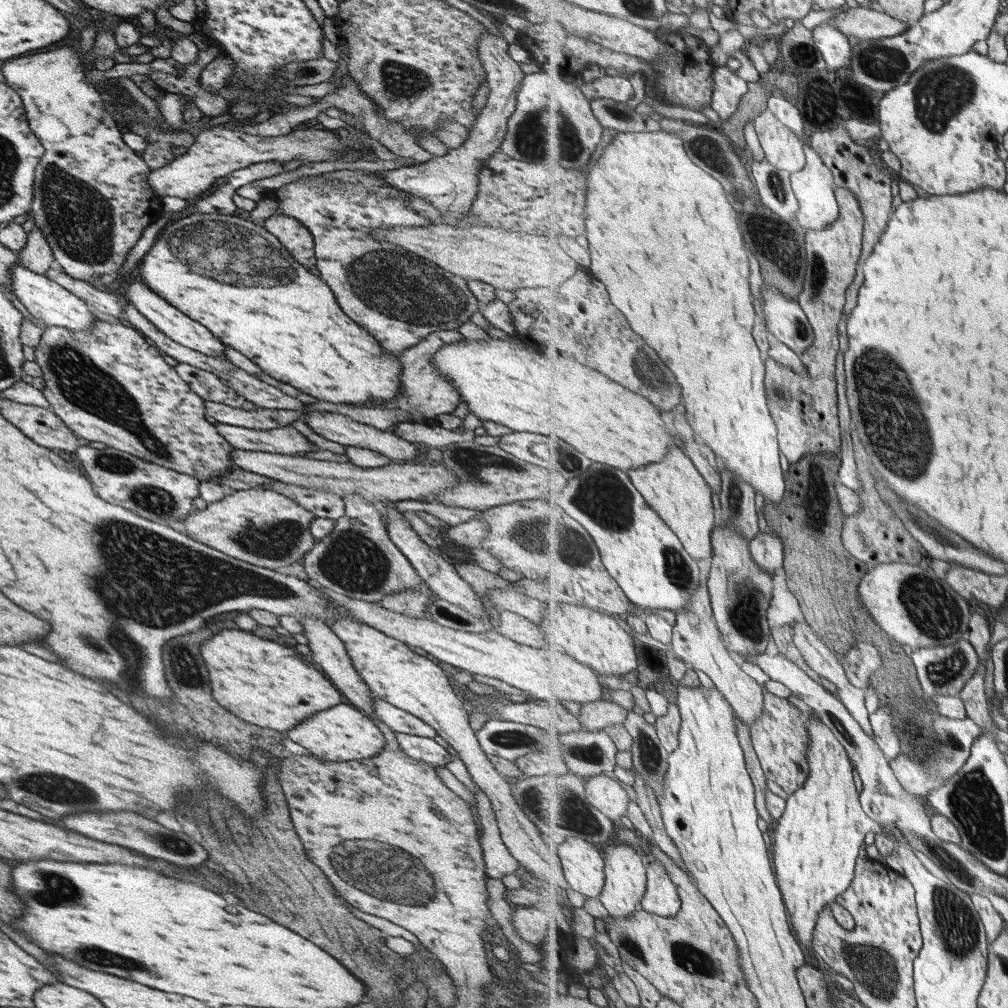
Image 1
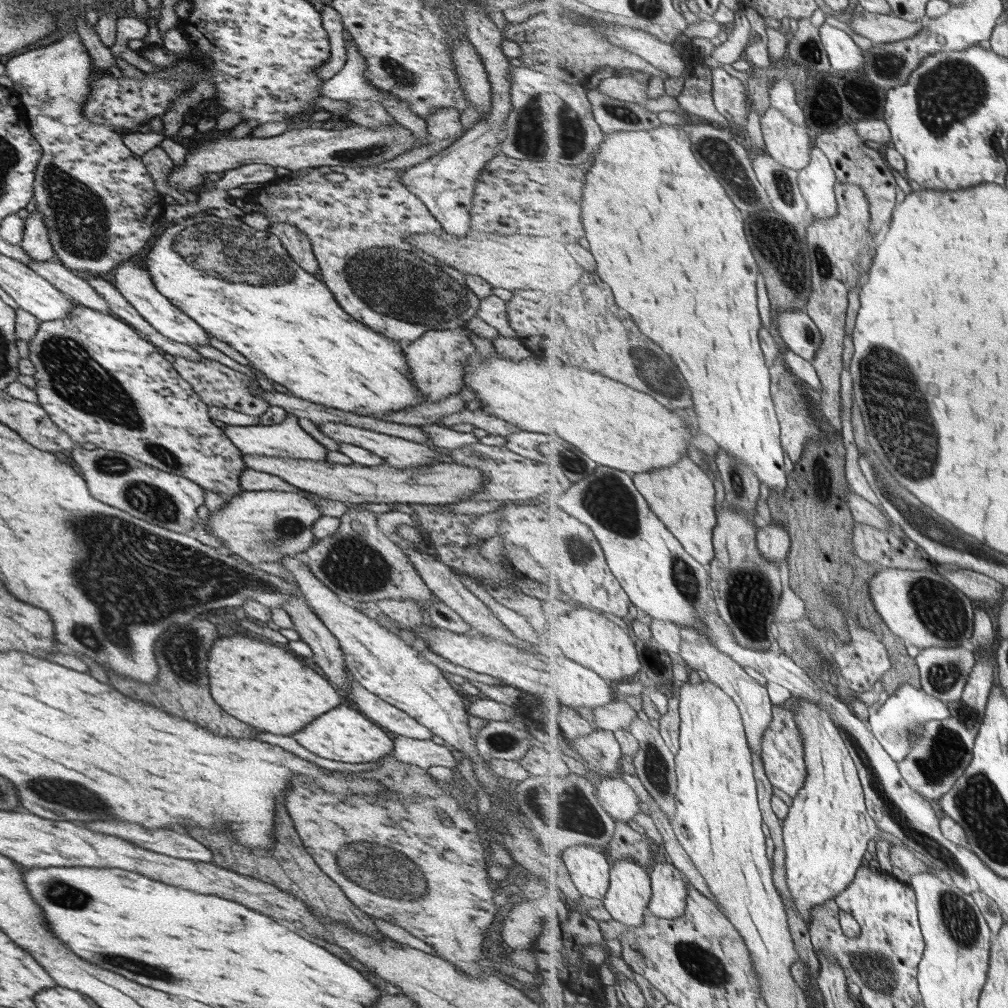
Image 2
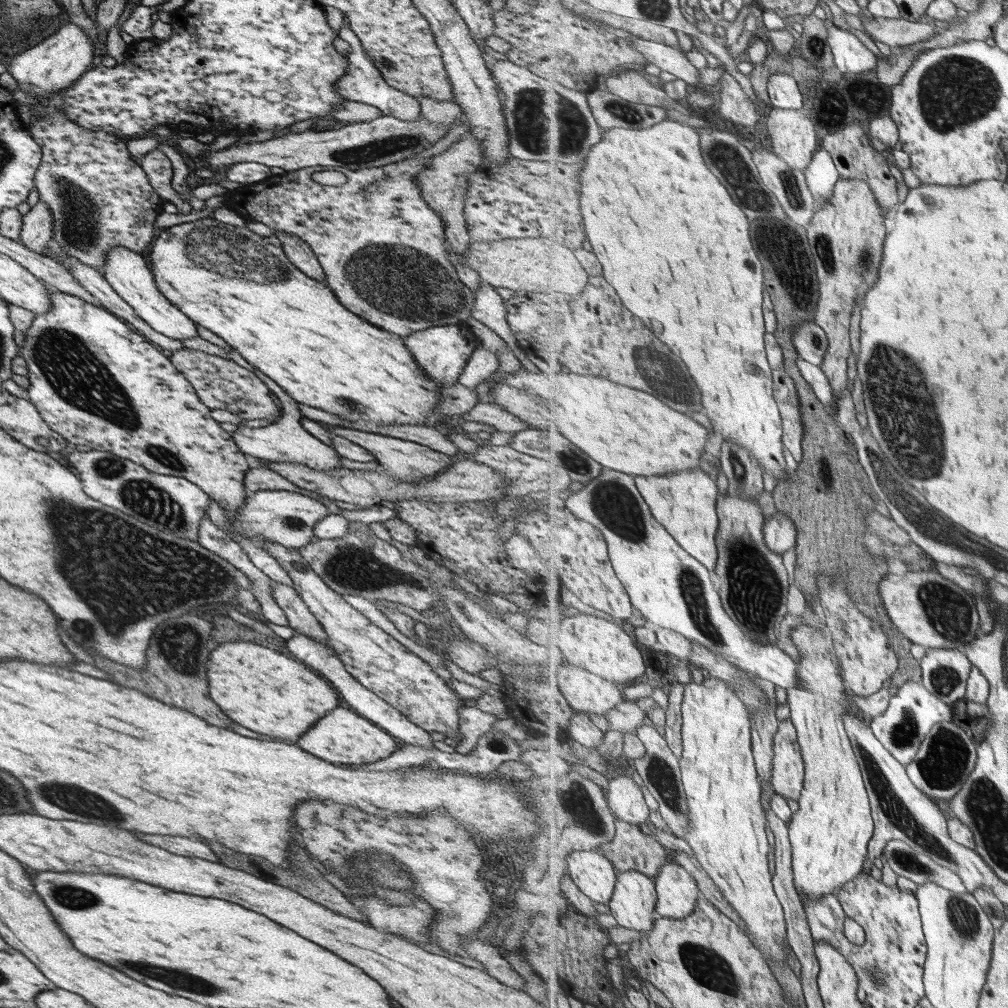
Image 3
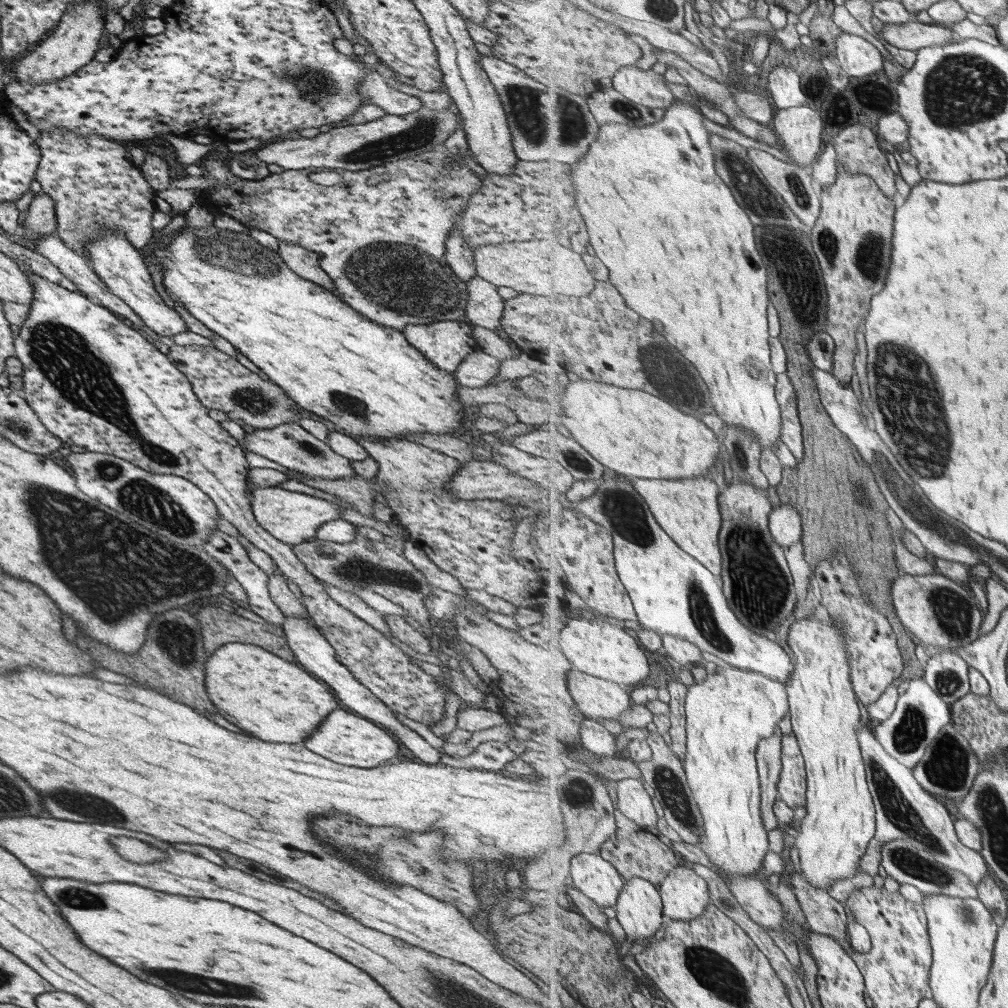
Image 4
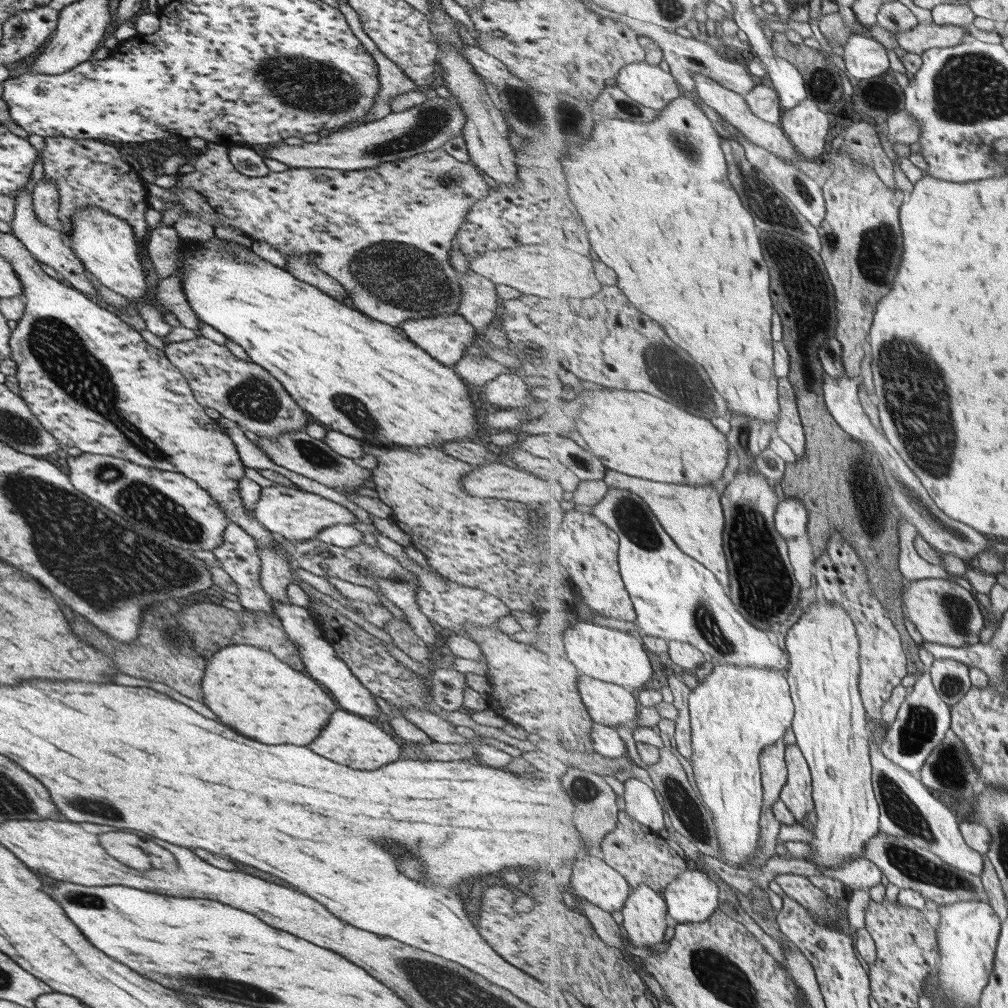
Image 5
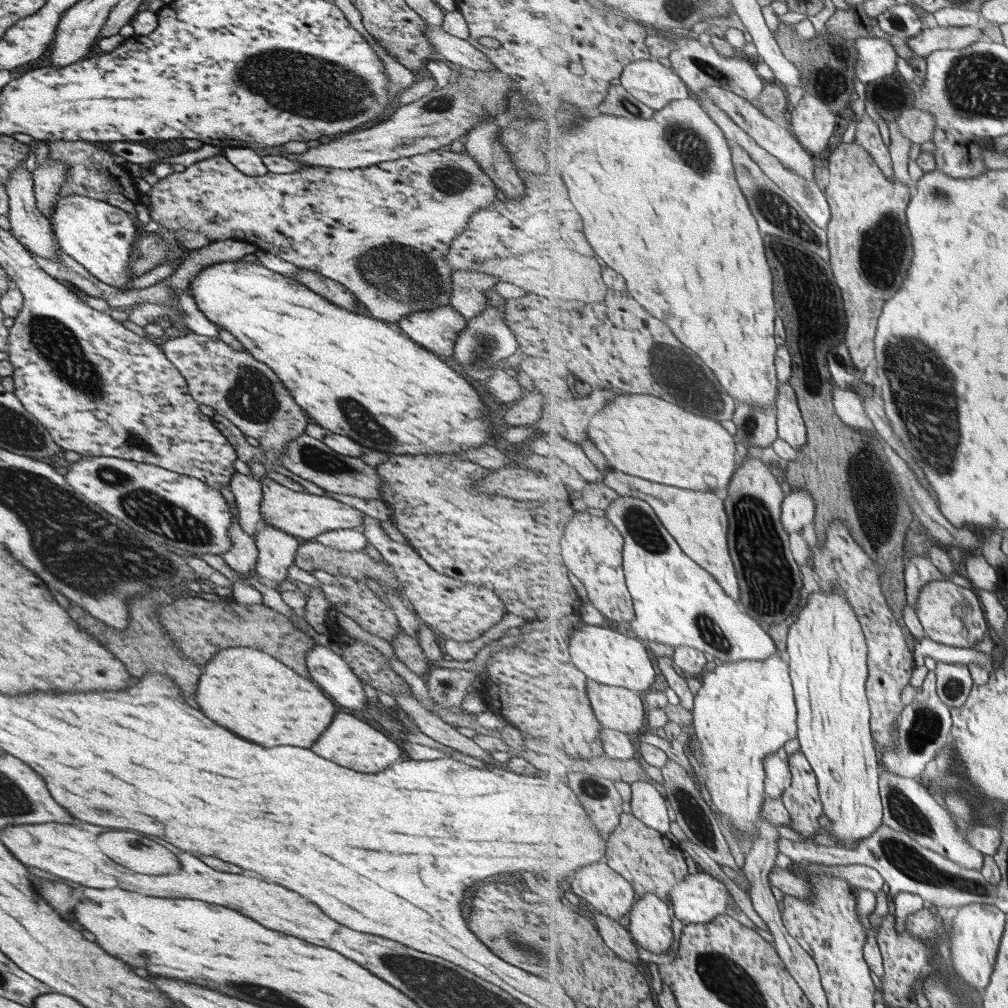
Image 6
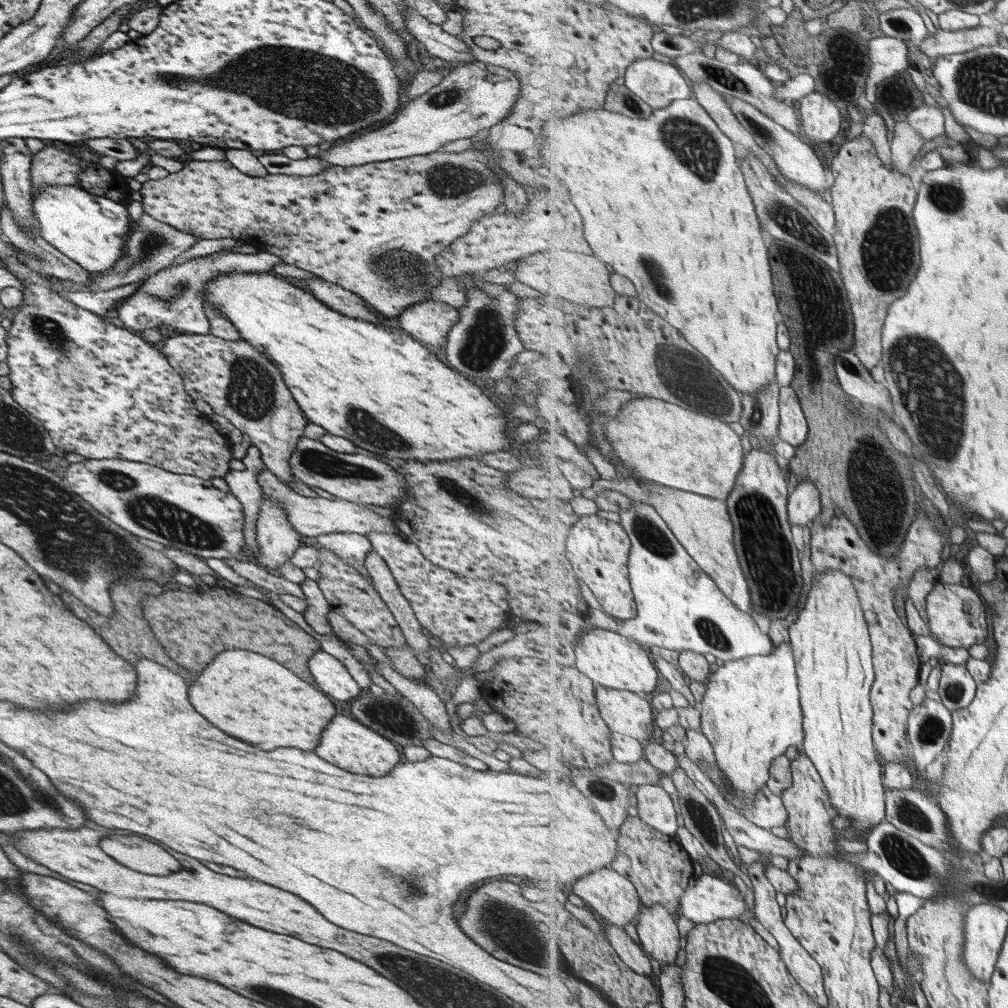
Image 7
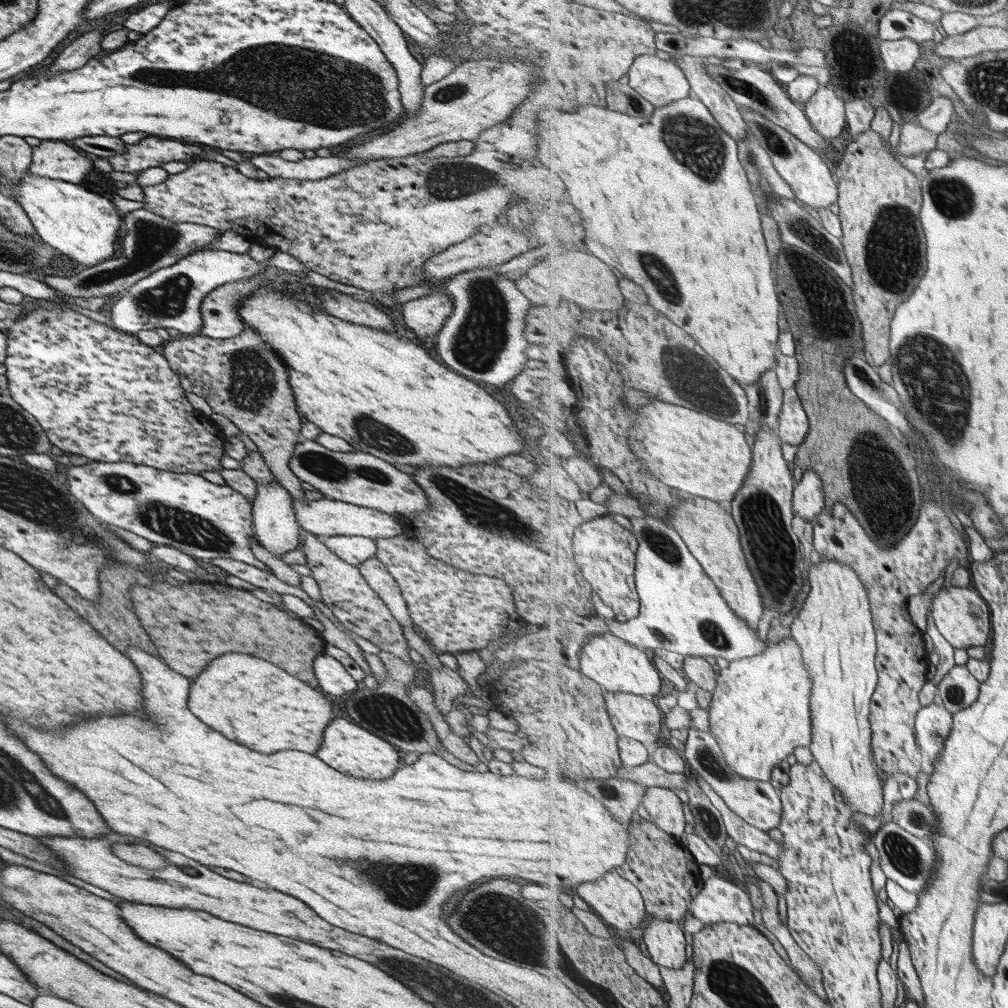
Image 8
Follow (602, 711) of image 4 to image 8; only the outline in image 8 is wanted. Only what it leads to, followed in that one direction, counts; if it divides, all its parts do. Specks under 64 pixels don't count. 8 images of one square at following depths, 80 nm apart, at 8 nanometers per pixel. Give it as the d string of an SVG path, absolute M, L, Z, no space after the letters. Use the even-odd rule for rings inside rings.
M605 691L604 697L607 701L607 712L611 715L614 727L620 735L639 740L653 748L653 744L664 742L665 737L665 715L655 704L655 699L639 696L638 694Z

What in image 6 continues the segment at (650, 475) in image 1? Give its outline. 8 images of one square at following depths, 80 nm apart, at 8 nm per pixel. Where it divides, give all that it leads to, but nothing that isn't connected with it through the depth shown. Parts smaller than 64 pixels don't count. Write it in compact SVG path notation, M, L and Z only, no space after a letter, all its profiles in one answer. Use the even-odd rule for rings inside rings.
M615 470L609 471L605 476L605 484L621 494L633 494L654 507L662 523L674 535L682 549L701 567L711 572L726 593L739 602L739 577L728 541L730 518L726 511L726 504L717 494L713 491L695 491L669 486Z

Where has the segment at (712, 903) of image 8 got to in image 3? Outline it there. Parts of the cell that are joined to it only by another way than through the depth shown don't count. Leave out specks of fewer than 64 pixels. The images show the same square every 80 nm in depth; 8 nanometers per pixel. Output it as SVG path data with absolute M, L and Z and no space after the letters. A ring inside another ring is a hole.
M670 862L654 880L659 897L655 912L661 918L680 920L695 913L703 894L697 879L686 868Z

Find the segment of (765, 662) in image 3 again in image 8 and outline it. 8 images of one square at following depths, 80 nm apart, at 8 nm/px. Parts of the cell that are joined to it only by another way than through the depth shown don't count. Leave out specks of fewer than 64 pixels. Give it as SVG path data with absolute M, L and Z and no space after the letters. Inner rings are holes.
M645 511L644 518L629 518L631 532L639 541L635 586L641 600L639 616L624 622L603 618L610 633L639 650L673 651L683 656L723 657L736 661L757 656L770 642L757 636L756 628L741 618L723 598L699 559L690 551L682 535L669 523Z

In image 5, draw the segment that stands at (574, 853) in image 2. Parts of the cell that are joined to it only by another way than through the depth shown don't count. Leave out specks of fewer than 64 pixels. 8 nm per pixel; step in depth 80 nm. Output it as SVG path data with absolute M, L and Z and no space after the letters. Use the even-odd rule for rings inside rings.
M588 854L570 867L571 885L566 896L582 897L602 910L623 911L632 893L630 882L602 856Z

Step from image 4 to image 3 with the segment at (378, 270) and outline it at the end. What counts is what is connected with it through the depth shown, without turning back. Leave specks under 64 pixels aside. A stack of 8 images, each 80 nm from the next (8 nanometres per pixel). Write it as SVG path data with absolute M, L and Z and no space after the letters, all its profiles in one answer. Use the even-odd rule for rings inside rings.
M431 158L423 159L403 159L388 166L378 166L361 170L341 170L345 175L345 182L338 186L319 185L309 178L313 174L311 168L299 169L296 171L286 171L282 175L272 175L258 183L248 183L244 187L230 190L224 194L226 203L222 205L232 212L237 213L241 218L251 222L261 222L268 226L271 231L283 231L285 235L297 237L302 240L312 250L315 258L322 268L326 285L331 289L335 298L353 314L362 318L365 322L381 330L396 334L400 339L404 339L411 331L423 330L430 326L443 326L452 324L464 324L470 317L470 310L473 306L474 293L468 289L456 275L453 265L447 257L444 246L444 222L442 218L423 200L422 194L416 185L416 175L429 165Z

